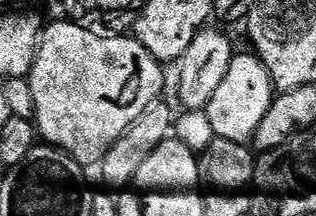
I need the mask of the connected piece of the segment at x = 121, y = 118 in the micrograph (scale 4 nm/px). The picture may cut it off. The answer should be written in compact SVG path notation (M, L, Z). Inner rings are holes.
M72 19L64 20L68 21L56 21L43 30L32 72L26 78L30 91L34 91L34 124L49 146L63 149L81 163L96 163L151 105L161 100L164 73L160 69L163 68L131 36L93 33L91 28L75 25Z

